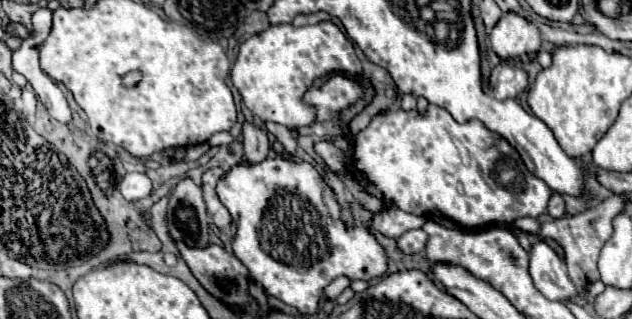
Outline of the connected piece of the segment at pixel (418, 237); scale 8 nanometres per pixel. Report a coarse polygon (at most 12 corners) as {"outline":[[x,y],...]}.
{"outline":[[423,229],[407,231],[397,239],[405,253],[421,253],[429,235]]}

